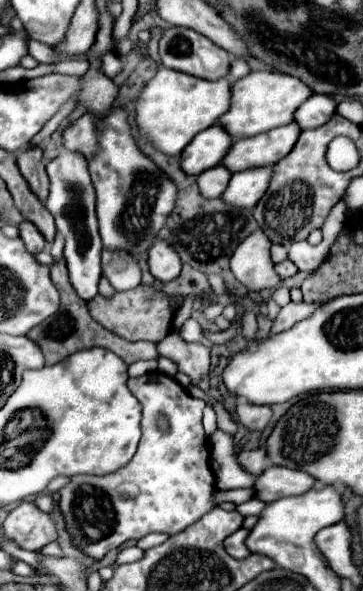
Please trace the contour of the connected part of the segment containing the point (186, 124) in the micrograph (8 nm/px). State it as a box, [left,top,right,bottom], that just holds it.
[136,27,232,155]

